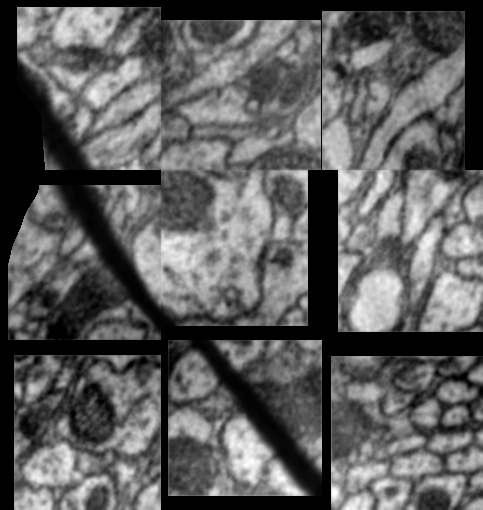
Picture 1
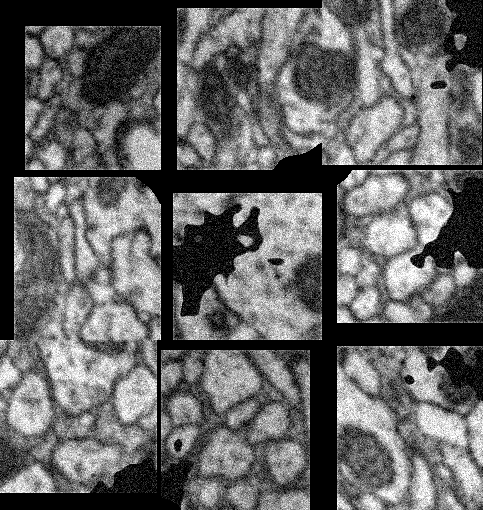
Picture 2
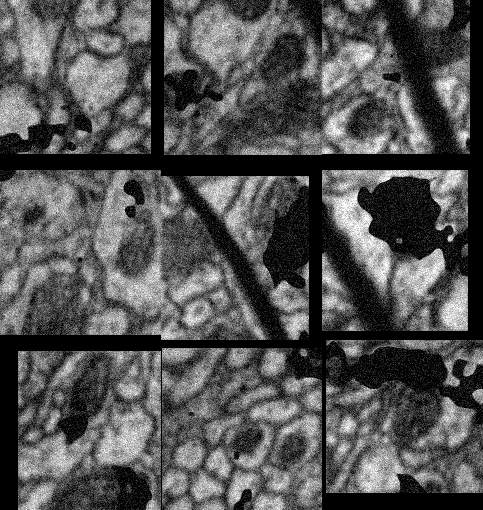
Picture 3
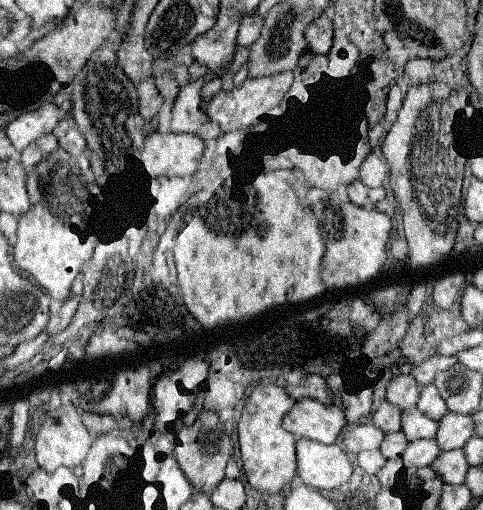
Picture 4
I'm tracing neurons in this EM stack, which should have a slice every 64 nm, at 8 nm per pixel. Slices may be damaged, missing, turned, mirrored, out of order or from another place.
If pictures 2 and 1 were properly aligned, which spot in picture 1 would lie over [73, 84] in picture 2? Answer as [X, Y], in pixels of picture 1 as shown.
[358, 453]

